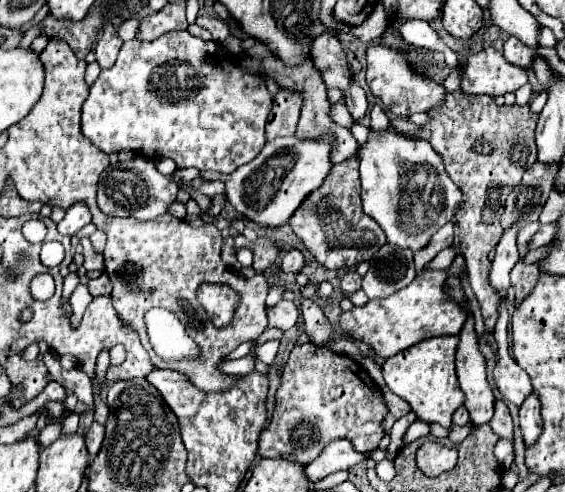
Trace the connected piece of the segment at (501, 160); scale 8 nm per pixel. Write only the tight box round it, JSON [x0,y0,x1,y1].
[414,92,538,332]

